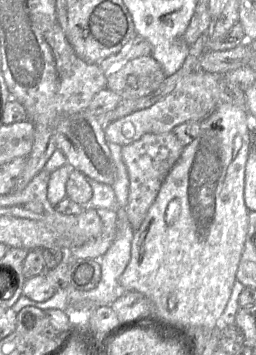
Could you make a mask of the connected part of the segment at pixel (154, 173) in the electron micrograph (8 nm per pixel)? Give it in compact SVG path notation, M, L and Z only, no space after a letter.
M173 131L164 134L145 134L139 140L122 146L122 158L129 175L129 196L126 211L134 231L140 228L165 178L180 158L184 147Z

